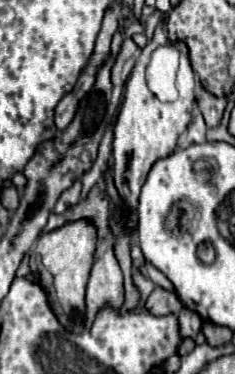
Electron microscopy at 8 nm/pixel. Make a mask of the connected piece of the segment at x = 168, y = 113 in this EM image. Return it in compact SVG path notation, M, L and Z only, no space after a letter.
M165 18L161 20L161 24L155 28L153 40L149 40L149 44L141 50L129 78L125 84L125 98L119 106L119 114L115 120L115 138L113 138L113 180L115 186L119 190L119 196L125 200L127 204L127 218L125 224L131 228L137 228L137 198L141 192L141 186L151 170L151 166L159 160L169 156L175 146L177 146L177 138L179 134L189 126L191 122L191 110L195 104L195 88L197 88L197 80L195 74L189 66L189 62L185 60L185 66L181 66L181 74L179 74L179 98L171 104L159 102L153 92L147 86L147 76L145 76L145 68L149 62L149 54L167 40L167 28L165 28Z

